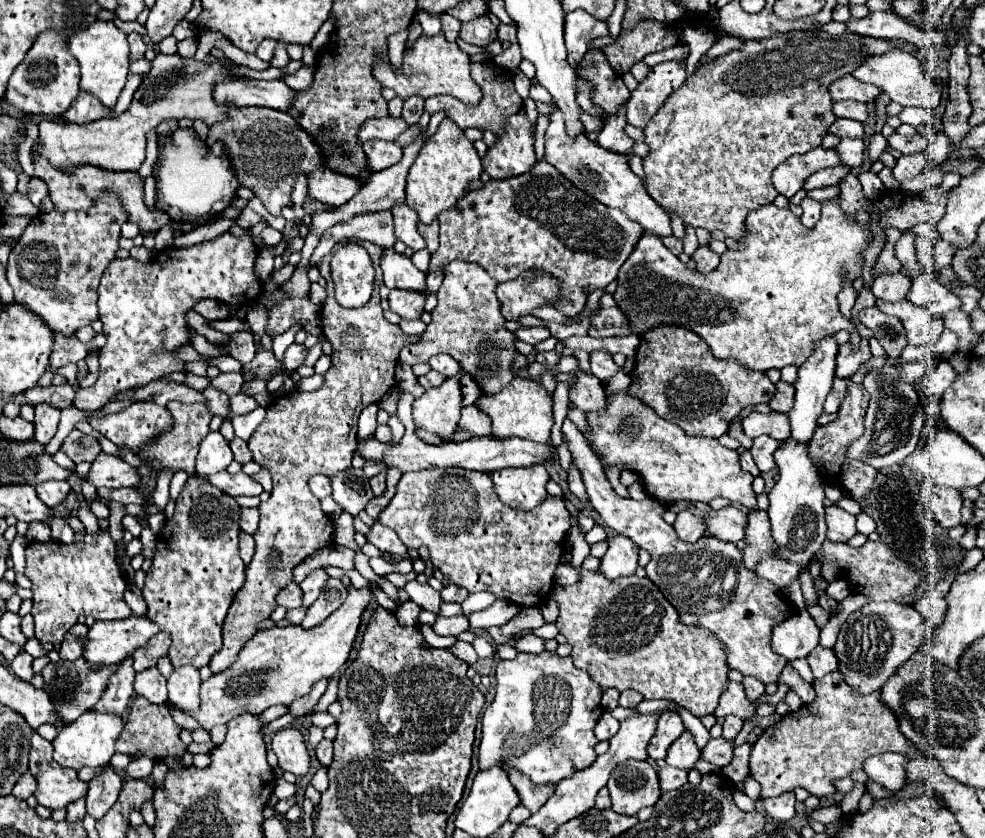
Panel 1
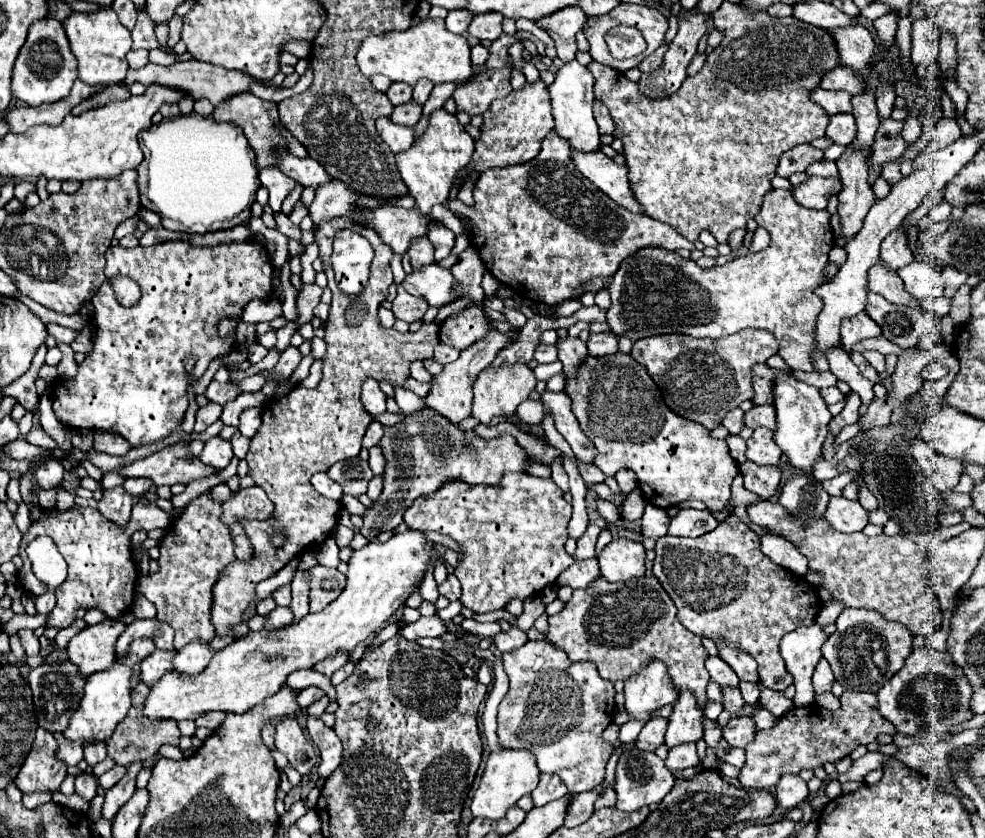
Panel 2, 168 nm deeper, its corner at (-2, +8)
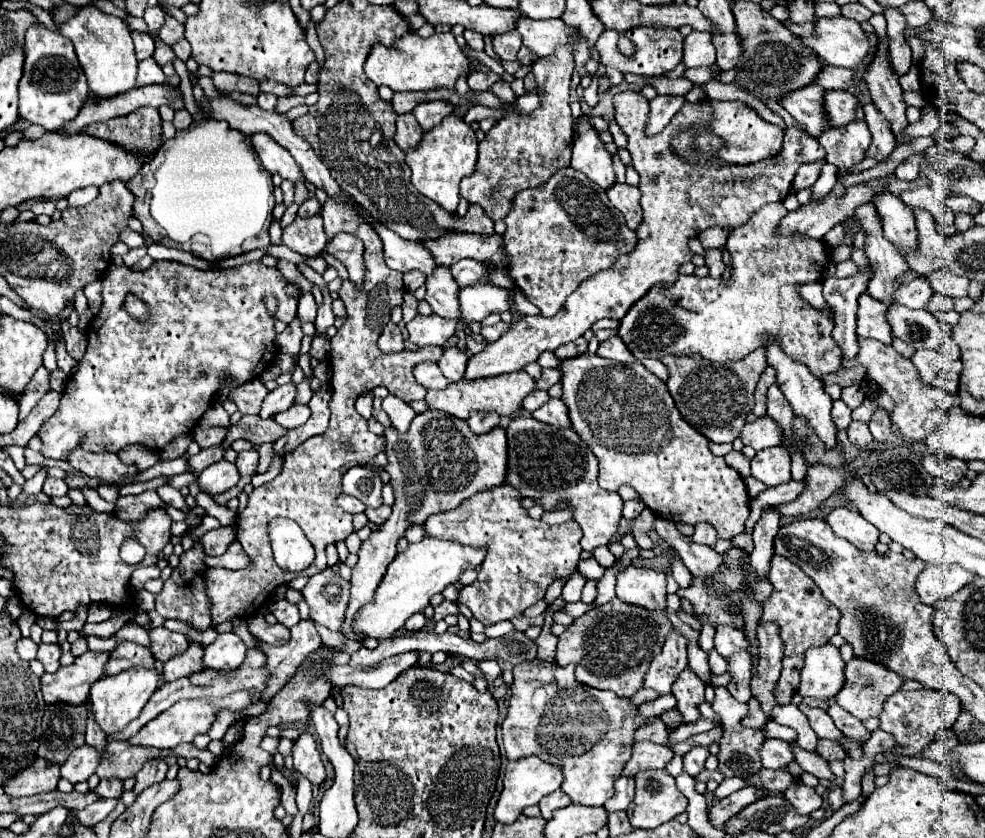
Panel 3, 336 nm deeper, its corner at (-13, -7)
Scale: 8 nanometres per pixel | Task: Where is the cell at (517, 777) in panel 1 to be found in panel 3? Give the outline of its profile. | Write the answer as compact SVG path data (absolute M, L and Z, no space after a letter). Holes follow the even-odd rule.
M555 790L553 794L545 796L545 798L539 802L539 808L541 808L543 818L545 818L545 820L551 820L551 816L553 816L553 812L555 812L555 810L565 808L565 806L569 806L569 804L571 804L569 796L565 796L565 792L563 792L563 790Z

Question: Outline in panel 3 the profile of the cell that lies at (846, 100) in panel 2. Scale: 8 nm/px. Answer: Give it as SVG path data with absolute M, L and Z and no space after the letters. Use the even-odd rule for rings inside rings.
M807 84L805 88L793 90L781 96L779 104L797 122L805 124L807 132L815 138L829 128L827 118L825 118L825 108L823 108L823 88L819 84Z

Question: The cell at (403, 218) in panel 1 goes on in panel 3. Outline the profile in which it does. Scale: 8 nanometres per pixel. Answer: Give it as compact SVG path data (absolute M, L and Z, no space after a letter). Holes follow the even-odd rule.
M447 266L437 268L431 276L427 276L427 296L425 300L431 304L433 312L443 318L455 318L461 316L461 306L457 300L459 284L453 280Z

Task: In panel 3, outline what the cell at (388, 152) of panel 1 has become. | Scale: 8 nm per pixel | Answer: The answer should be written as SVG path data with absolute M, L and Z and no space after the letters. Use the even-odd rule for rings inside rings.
M401 114L397 116L397 134L395 134L395 142L399 144L401 150L411 150L421 142L423 136L423 128L417 124L415 116L409 114Z

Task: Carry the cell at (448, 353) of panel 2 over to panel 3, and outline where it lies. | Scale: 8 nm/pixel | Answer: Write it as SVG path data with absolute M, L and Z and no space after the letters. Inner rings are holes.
M451 346L451 348L445 348L443 350L443 356L441 360L437 362L443 376L449 380L449 382L457 382L463 378L465 374L465 368L467 368L467 354L459 348L459 346Z

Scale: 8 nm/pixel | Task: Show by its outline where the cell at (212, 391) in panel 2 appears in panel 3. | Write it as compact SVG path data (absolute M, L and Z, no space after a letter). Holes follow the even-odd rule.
M255 378L255 380L247 382L245 386L231 390L228 398L237 404L241 414L259 414L261 402L267 394L269 394L269 390Z

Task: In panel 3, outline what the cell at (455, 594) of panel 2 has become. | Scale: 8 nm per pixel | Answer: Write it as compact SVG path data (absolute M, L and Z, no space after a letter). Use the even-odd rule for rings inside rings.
M443 600L443 602L435 608L433 620L435 620L435 622L439 622L439 620L443 620L447 614L459 614L457 604L455 604L455 602L451 602L451 600Z

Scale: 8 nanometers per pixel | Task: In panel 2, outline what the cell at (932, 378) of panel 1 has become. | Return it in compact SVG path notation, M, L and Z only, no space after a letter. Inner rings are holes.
M932 361L930 365L926 365L926 369L922 369L922 379L924 381L936 381L936 379L942 379L946 373L948 373L948 367L944 367L938 361Z

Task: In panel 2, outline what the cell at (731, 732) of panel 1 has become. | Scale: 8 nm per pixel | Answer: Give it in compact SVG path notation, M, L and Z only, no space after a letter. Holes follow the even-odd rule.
M722 689L722 693L724 693L724 709L730 713L730 715L740 715L742 713L742 709L744 709L744 699L742 699L742 695L740 695L740 691L738 689Z

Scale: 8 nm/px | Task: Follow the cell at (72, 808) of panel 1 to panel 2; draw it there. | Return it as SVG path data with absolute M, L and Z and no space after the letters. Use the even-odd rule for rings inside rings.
M80 775L80 777L76 779L76 795L84 797L86 801L94 799L94 795L96 795L96 777Z

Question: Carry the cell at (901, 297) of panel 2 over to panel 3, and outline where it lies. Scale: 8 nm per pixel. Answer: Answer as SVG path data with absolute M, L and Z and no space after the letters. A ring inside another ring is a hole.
M861 204L855 216L859 218L859 224L865 232L865 254L875 272L867 286L867 294L883 300L885 304L893 304L893 292L899 288L895 280L907 272L907 262L903 260L901 252L897 252L897 248L885 240L881 232L881 220L873 210L873 204Z

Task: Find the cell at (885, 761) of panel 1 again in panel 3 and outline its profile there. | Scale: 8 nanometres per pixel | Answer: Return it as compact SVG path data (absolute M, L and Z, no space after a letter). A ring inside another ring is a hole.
M913 690L913 692L895 692L887 698L883 704L883 712L879 716L881 730L891 732L895 738L895 748L891 750L897 756L915 756L919 754L931 740L935 740L937 732L941 728L951 728L955 724L955 718L961 712L961 702L957 696L937 692L937 690Z

